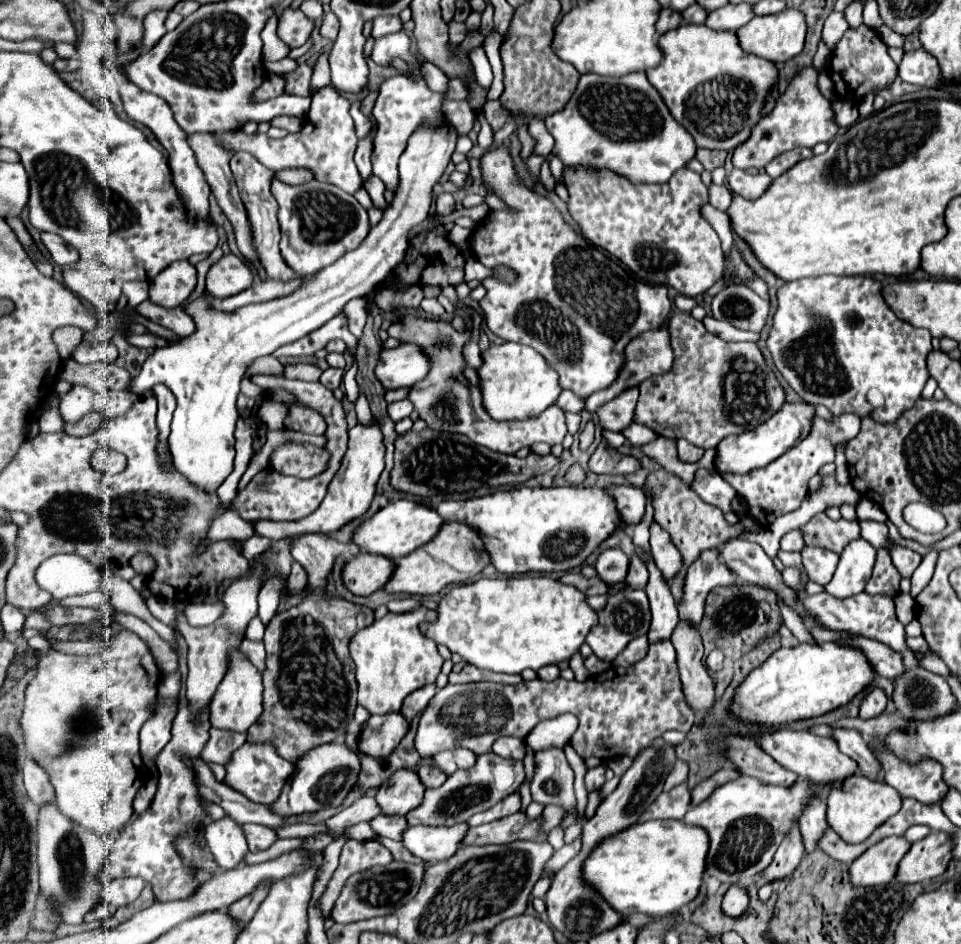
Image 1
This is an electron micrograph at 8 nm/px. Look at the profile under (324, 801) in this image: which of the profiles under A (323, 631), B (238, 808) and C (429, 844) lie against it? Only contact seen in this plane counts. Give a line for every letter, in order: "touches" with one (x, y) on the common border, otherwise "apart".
A: touches (317, 745)
B: touches (276, 813)
C: apart

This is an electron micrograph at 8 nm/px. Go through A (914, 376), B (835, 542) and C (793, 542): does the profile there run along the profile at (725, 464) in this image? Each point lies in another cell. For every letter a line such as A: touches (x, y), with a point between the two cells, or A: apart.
A: touches (808, 403)
B: apart
C: apart

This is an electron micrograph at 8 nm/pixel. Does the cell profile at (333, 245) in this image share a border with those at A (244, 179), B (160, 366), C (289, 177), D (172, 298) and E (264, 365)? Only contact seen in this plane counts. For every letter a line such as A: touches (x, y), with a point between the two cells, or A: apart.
A: touches (280, 231)
B: touches (339, 258)
C: touches (291, 184)
D: apart
E: apart

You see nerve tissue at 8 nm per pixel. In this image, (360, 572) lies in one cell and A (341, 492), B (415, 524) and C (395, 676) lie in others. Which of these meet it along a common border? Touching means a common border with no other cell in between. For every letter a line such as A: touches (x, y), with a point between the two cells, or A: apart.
A: apart
B: touches (377, 554)
C: apart

